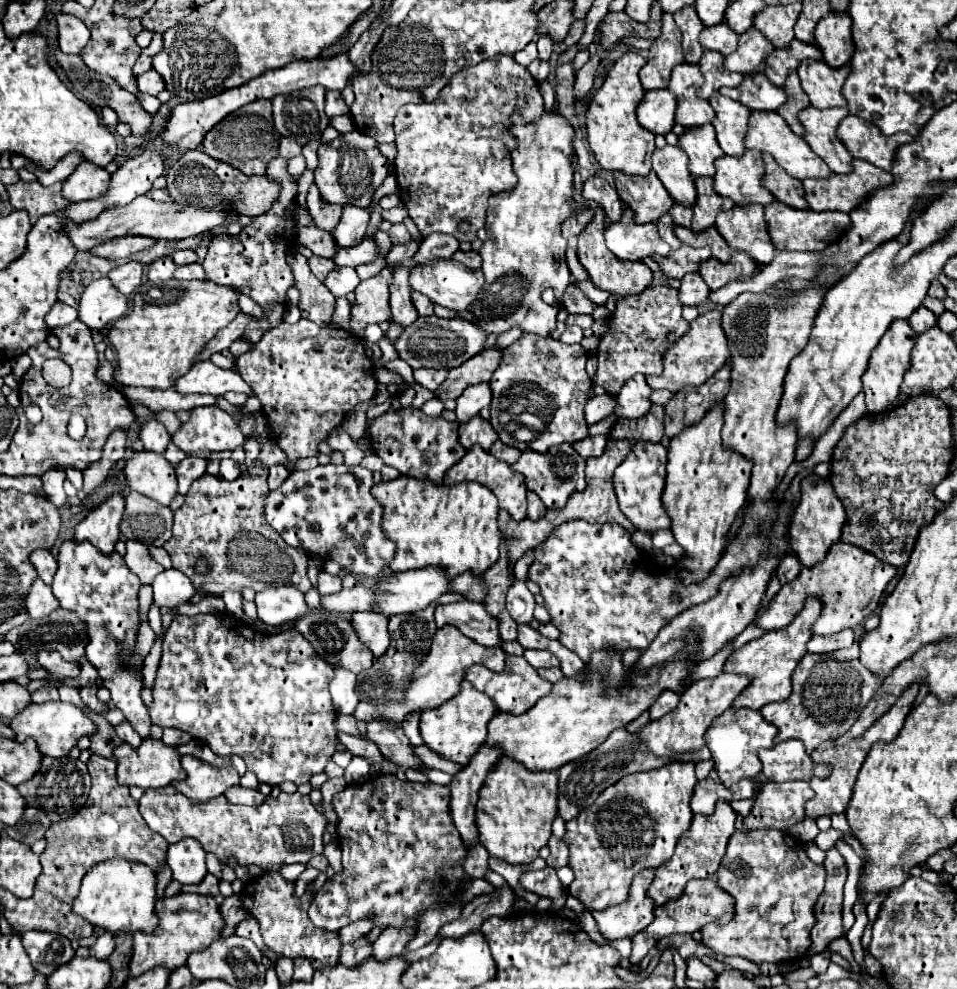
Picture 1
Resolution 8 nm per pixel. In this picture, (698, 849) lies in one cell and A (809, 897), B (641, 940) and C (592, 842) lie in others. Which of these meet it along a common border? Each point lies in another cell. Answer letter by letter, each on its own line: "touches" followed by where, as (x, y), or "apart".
A: touches (724, 854)
B: touches (684, 890)
C: touches (677, 843)

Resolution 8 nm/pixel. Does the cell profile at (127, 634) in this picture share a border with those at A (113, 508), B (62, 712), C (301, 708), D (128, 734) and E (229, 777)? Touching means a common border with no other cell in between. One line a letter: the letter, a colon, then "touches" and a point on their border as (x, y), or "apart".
A: touches (94, 545)
B: apart
C: touches (149, 715)
D: touches (134, 728)
E: apart

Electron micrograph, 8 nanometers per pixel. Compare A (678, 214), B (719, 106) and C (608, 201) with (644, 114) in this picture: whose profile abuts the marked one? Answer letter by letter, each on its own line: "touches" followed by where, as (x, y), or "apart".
A: apart
B: apart
C: apart

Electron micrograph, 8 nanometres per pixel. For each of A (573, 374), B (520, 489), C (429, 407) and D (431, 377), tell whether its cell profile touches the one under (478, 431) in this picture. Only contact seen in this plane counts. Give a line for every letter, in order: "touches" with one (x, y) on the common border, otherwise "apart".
A: touches (493, 428)
B: touches (479, 446)
C: apart
D: apart

